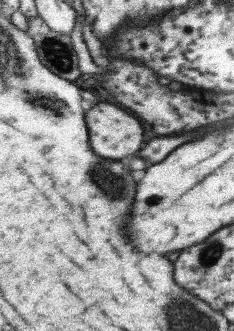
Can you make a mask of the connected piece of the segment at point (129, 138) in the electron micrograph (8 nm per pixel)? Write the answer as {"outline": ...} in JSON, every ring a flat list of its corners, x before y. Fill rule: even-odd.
{"outline":[[94,102,92,106,86,120,90,124,90,144,98,156,124,160,142,148,144,128,138,118,114,104]]}

